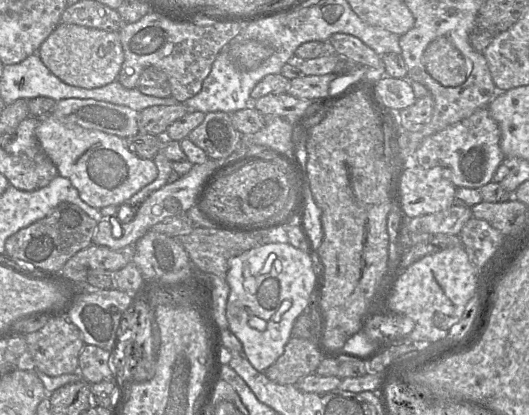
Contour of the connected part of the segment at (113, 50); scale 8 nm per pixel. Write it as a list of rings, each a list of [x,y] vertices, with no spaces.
[[[60,23],[42,43],[37,54],[63,82],[86,89],[102,87],[117,80],[124,62],[119,31],[108,32],[75,24]]]

